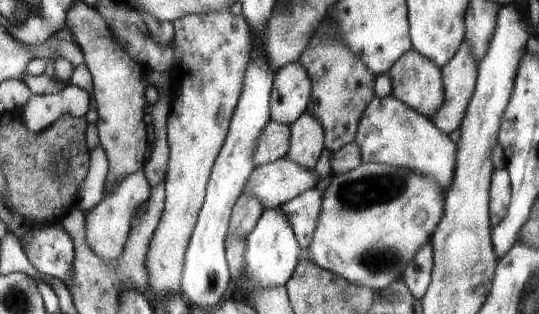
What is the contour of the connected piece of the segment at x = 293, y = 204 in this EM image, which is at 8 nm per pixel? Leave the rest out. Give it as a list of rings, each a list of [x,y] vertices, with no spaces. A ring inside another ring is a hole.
[[[318,188],[304,191],[291,201],[285,202],[281,209],[288,217],[290,226],[293,228],[297,243],[301,251],[307,251],[312,242],[318,217],[322,208],[324,191]]]

